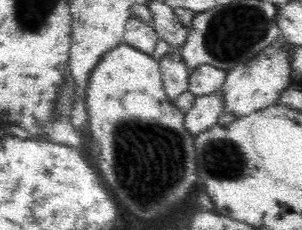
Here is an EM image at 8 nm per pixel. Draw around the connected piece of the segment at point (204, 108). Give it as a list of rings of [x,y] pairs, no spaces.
[[[223,92],[196,96],[193,105],[185,113],[183,126],[194,137],[217,124],[220,115],[224,114]]]

